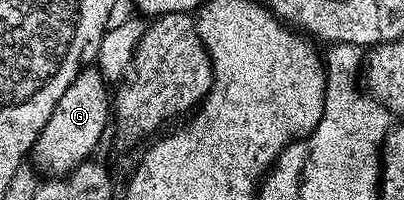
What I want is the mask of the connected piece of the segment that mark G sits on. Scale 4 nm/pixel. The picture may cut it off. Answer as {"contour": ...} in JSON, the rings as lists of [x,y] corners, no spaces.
{"contour":[[[88,66],[79,71],[73,82],[69,82],[69,90],[65,90],[65,94],[57,98],[57,106],[53,106],[53,114],[49,114],[45,130],[41,130],[37,142],[31,148],[30,159],[40,173],[47,172],[43,174],[50,174],[52,177],[72,172],[78,164],[84,164],[96,155],[95,147],[106,128],[108,131],[109,84],[98,67]]]}

